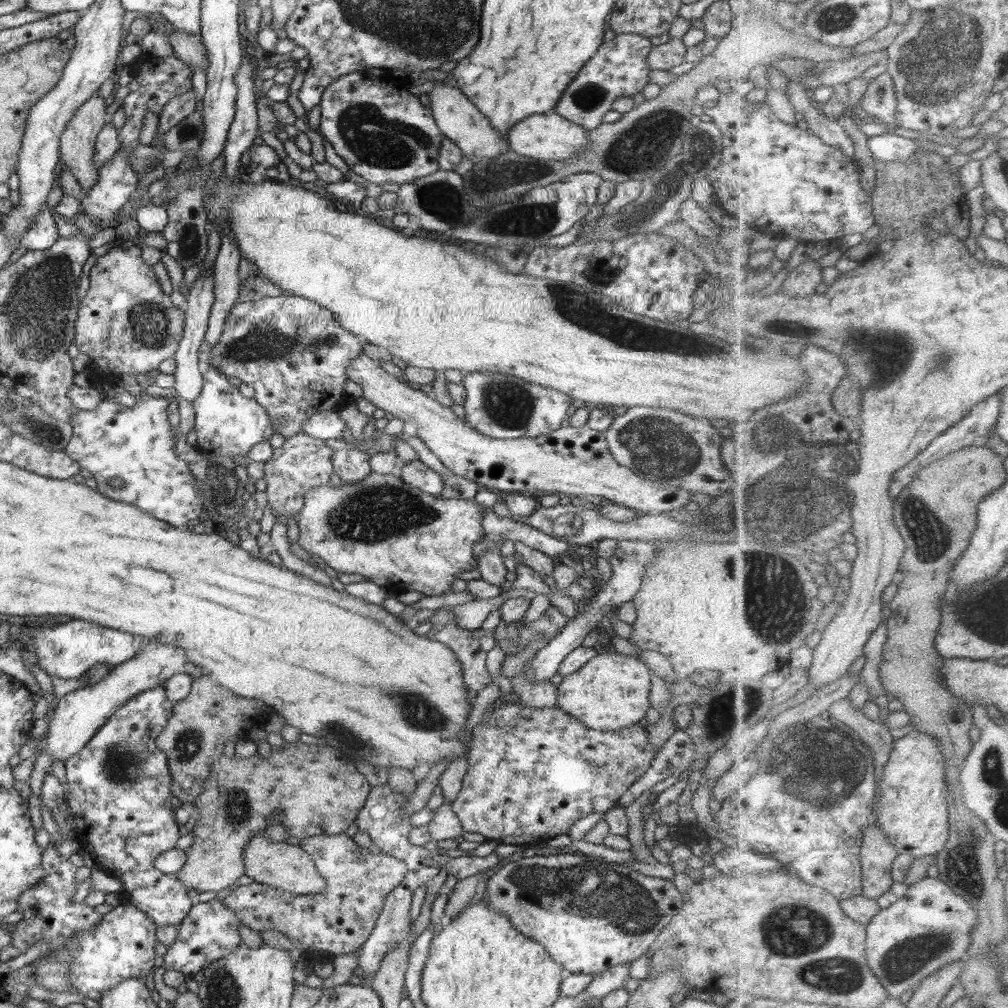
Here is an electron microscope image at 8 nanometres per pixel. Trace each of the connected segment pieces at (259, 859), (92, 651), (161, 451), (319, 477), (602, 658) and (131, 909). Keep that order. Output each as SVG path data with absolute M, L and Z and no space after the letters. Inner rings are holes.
M266 831L257 832L244 847L243 861L246 875L256 882L293 892L297 895L321 893L325 889L325 878L317 871L312 857L299 845L276 842Z
M72 620L56 626L34 626L30 632L37 666L42 671L56 678L79 678L95 664L119 665L136 656L139 648L138 639L128 632L114 628L104 628L86 620Z
M144 394L138 397L133 407L127 407L116 402L116 399L111 396L106 397L92 410L75 408L70 420L73 433L63 451L94 475L93 478L98 483L98 492L103 496L116 502L136 506L156 520L183 528L189 520L198 519L202 515L205 496L196 489L196 483L192 478L194 471L186 461L176 455L176 439L172 438L173 434L168 422L169 412L166 409L170 401L171 399L167 397L151 397ZM113 478L119 478L124 483L124 488L108 487L109 480Z
M304 432L287 438L282 446L273 449L272 457L263 462L265 468L263 478L268 486L265 492L273 515L280 514L280 520L285 524L290 518L296 520L304 507L304 495L308 490L329 484L329 476L334 471L332 459L332 448L323 440Z
M610 649L606 653L598 653L580 670L564 676L558 686L557 707L566 714L577 718L588 728L600 731L622 730L642 720L648 712L650 677L653 672L640 659L631 655L623 655Z
M121 903L101 916L100 922L89 931L80 931L69 938L55 958L70 963L68 983L74 992L86 995L88 991L100 993L118 986L127 979L142 979L154 968L157 924L145 912L131 904Z

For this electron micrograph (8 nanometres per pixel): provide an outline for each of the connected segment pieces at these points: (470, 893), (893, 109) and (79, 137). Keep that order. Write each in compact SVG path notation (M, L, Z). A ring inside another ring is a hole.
M480 871L475 875L467 876L466 878L457 881L452 893L449 894L448 897L447 905L445 907L445 920L449 920L446 918L456 918L471 902L473 902L473 899L479 895L479 891L486 881L486 878L484 871Z
M888 71L872 80L862 107L868 114L874 115L877 121L886 122L892 129L899 127L897 124L899 107L897 85Z
M92 96L90 100L84 101L72 115L72 118L65 124L65 129L60 135L59 154L68 170L76 177L76 180L82 186L82 196L95 185L98 178L98 167L94 165L96 160L95 141L99 132L106 124L106 101L102 96Z

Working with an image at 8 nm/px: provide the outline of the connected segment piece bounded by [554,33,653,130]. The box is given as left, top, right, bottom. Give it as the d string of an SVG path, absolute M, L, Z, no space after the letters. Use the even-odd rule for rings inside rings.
M631 33L620 34L610 42L604 42L592 59L584 64L570 86L564 90L554 110L566 120L579 124L586 130L600 126L604 115L612 110L612 103L616 98L631 97L642 92L650 83L649 73L653 69L648 65L647 58L652 48L650 39Z

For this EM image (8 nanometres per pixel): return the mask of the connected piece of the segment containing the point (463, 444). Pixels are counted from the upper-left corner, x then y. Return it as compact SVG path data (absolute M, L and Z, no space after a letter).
M364 353L351 358L347 366L349 380L362 387L363 396L378 410L414 424L416 436L454 475L472 480L482 488L534 496L552 492L568 495L568 499L576 496L583 501L586 496L600 496L644 515L680 510L690 502L692 494L688 490L642 478L618 463L608 448L605 433L591 429L587 424L562 426L537 437L492 438L474 430L450 407L441 405L416 385L396 380L376 363Z

